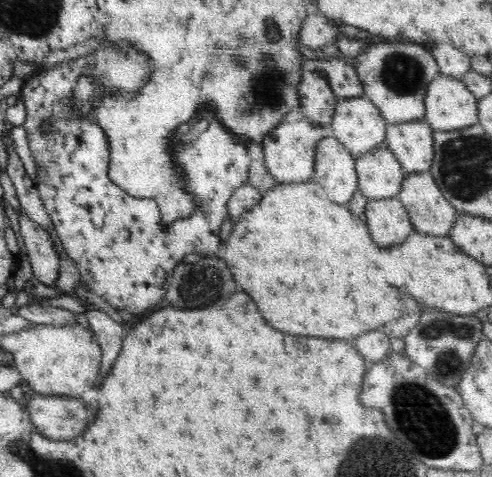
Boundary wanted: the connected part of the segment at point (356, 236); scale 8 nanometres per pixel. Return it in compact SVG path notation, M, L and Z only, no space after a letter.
M314 180L277 183L258 196L266 200L266 208L258 204L242 213L242 220L233 225L219 256L227 263L236 282L254 298L270 326L288 334L351 340L384 326L386 316L388 320L396 320L402 314L402 294L382 282L386 276L376 262L382 260L384 250L370 238L366 220L362 218L364 214L356 215L346 206L330 201L322 185Z

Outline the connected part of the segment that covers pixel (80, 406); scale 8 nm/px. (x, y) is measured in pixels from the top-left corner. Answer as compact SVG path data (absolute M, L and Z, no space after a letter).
M28 390L24 407L32 425L40 434L50 440L66 441L72 434L80 434L90 422L86 404L78 398L64 395L42 396Z

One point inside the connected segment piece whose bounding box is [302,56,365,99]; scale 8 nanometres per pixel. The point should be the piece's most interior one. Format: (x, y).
(342, 77)

